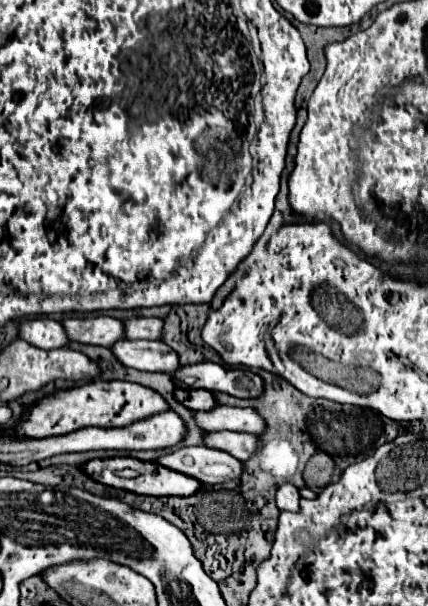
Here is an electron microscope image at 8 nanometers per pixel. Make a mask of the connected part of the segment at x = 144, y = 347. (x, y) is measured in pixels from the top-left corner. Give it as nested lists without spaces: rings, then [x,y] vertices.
[[[118,341],[112,353],[126,367],[140,371],[160,371],[174,373],[180,369],[178,353],[164,341]]]

